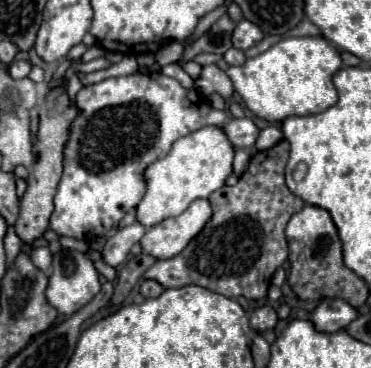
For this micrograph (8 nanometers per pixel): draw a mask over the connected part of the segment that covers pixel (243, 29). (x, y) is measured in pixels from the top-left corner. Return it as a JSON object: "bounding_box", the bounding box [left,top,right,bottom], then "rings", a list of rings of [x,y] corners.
{"bounding_box":[232,20,262,50],"rings":[[[240,20],[232,32],[232,46],[238,50],[248,50],[260,40],[262,40],[262,30],[248,20]]]}

